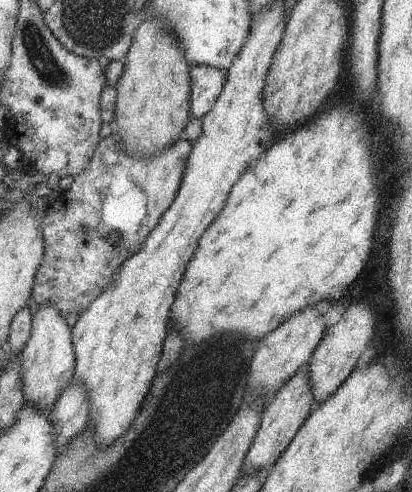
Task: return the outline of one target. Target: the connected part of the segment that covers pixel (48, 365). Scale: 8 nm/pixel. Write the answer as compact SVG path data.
M51 306L40 307L31 321L31 334L21 359L21 384L26 404L39 409L42 413L51 413L52 406L71 386L75 374L75 355L72 345L72 329L60 314Z

